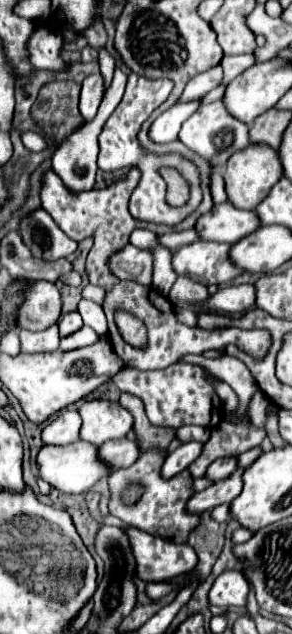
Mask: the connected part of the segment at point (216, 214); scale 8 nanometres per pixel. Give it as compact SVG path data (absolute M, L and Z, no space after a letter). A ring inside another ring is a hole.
M228 201L214 205L212 211L200 215L194 225L200 239L228 243L228 245L240 241L244 235L250 235L258 227L260 227L260 219L258 215L254 215L254 211L236 209Z

